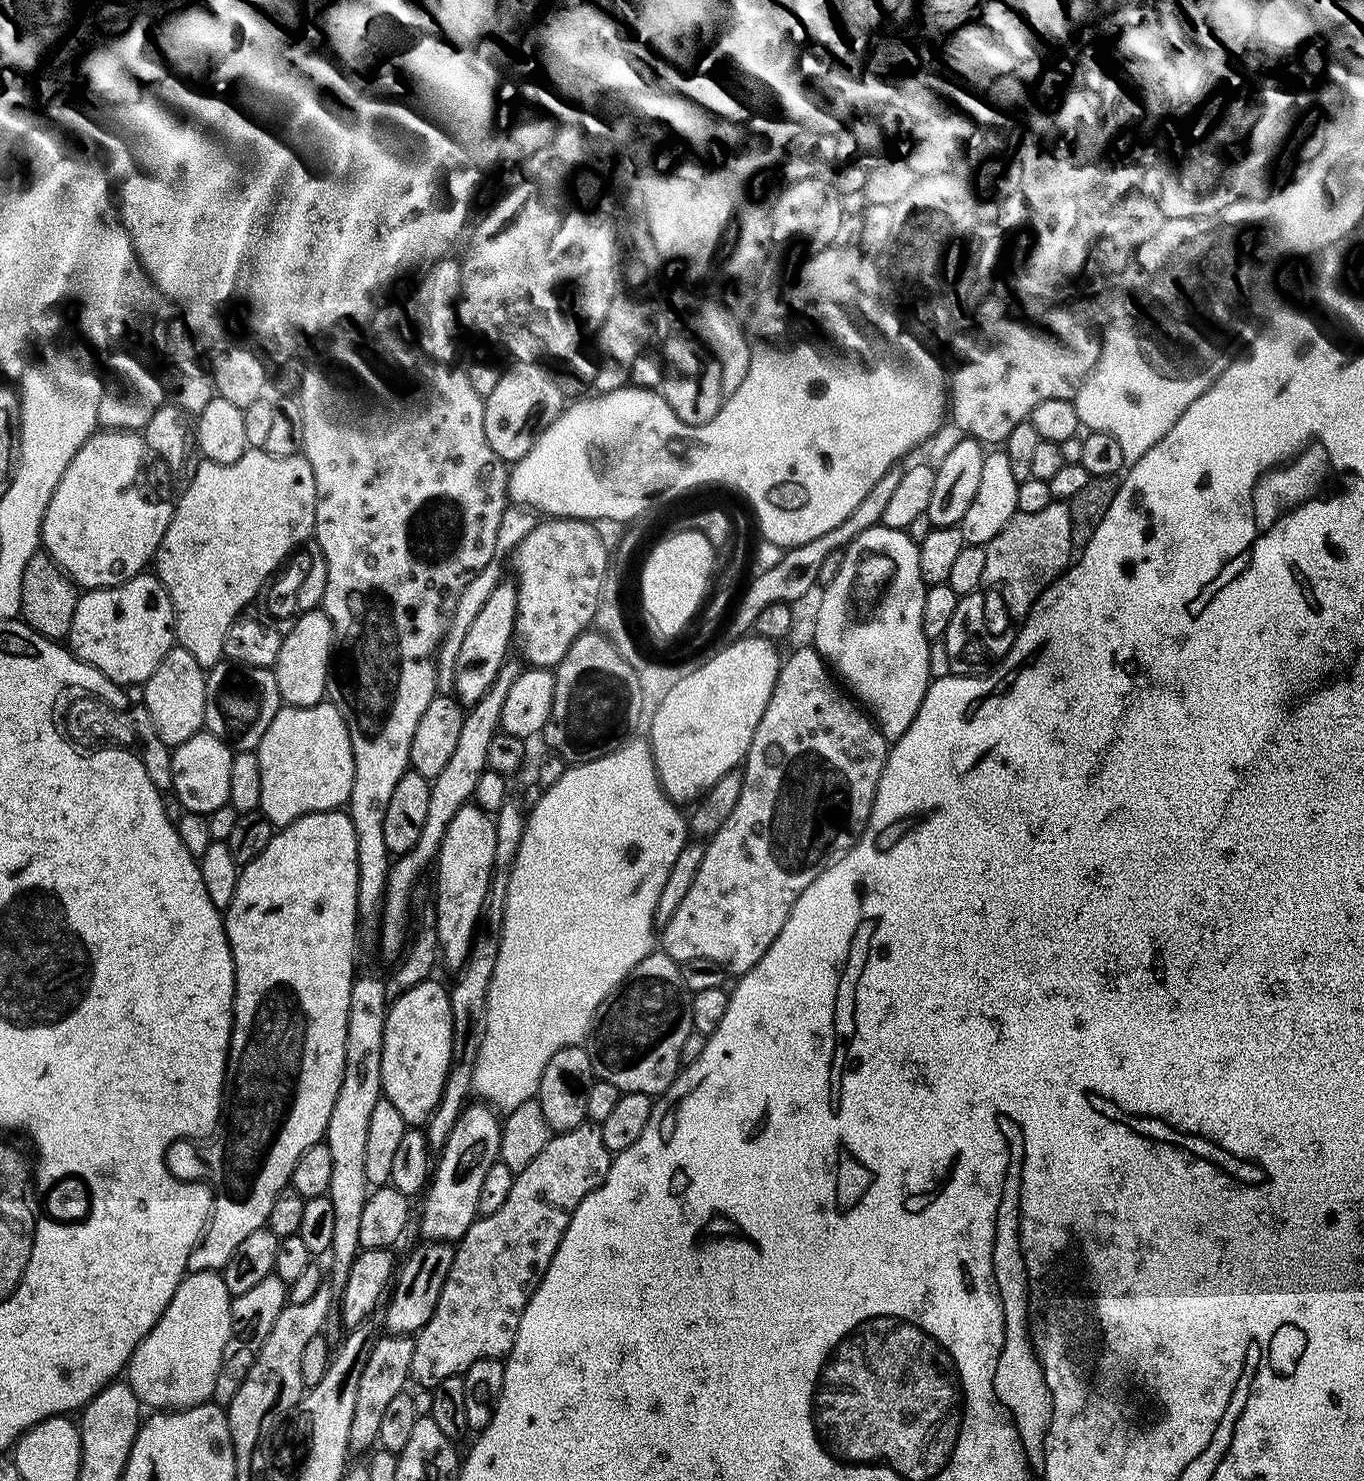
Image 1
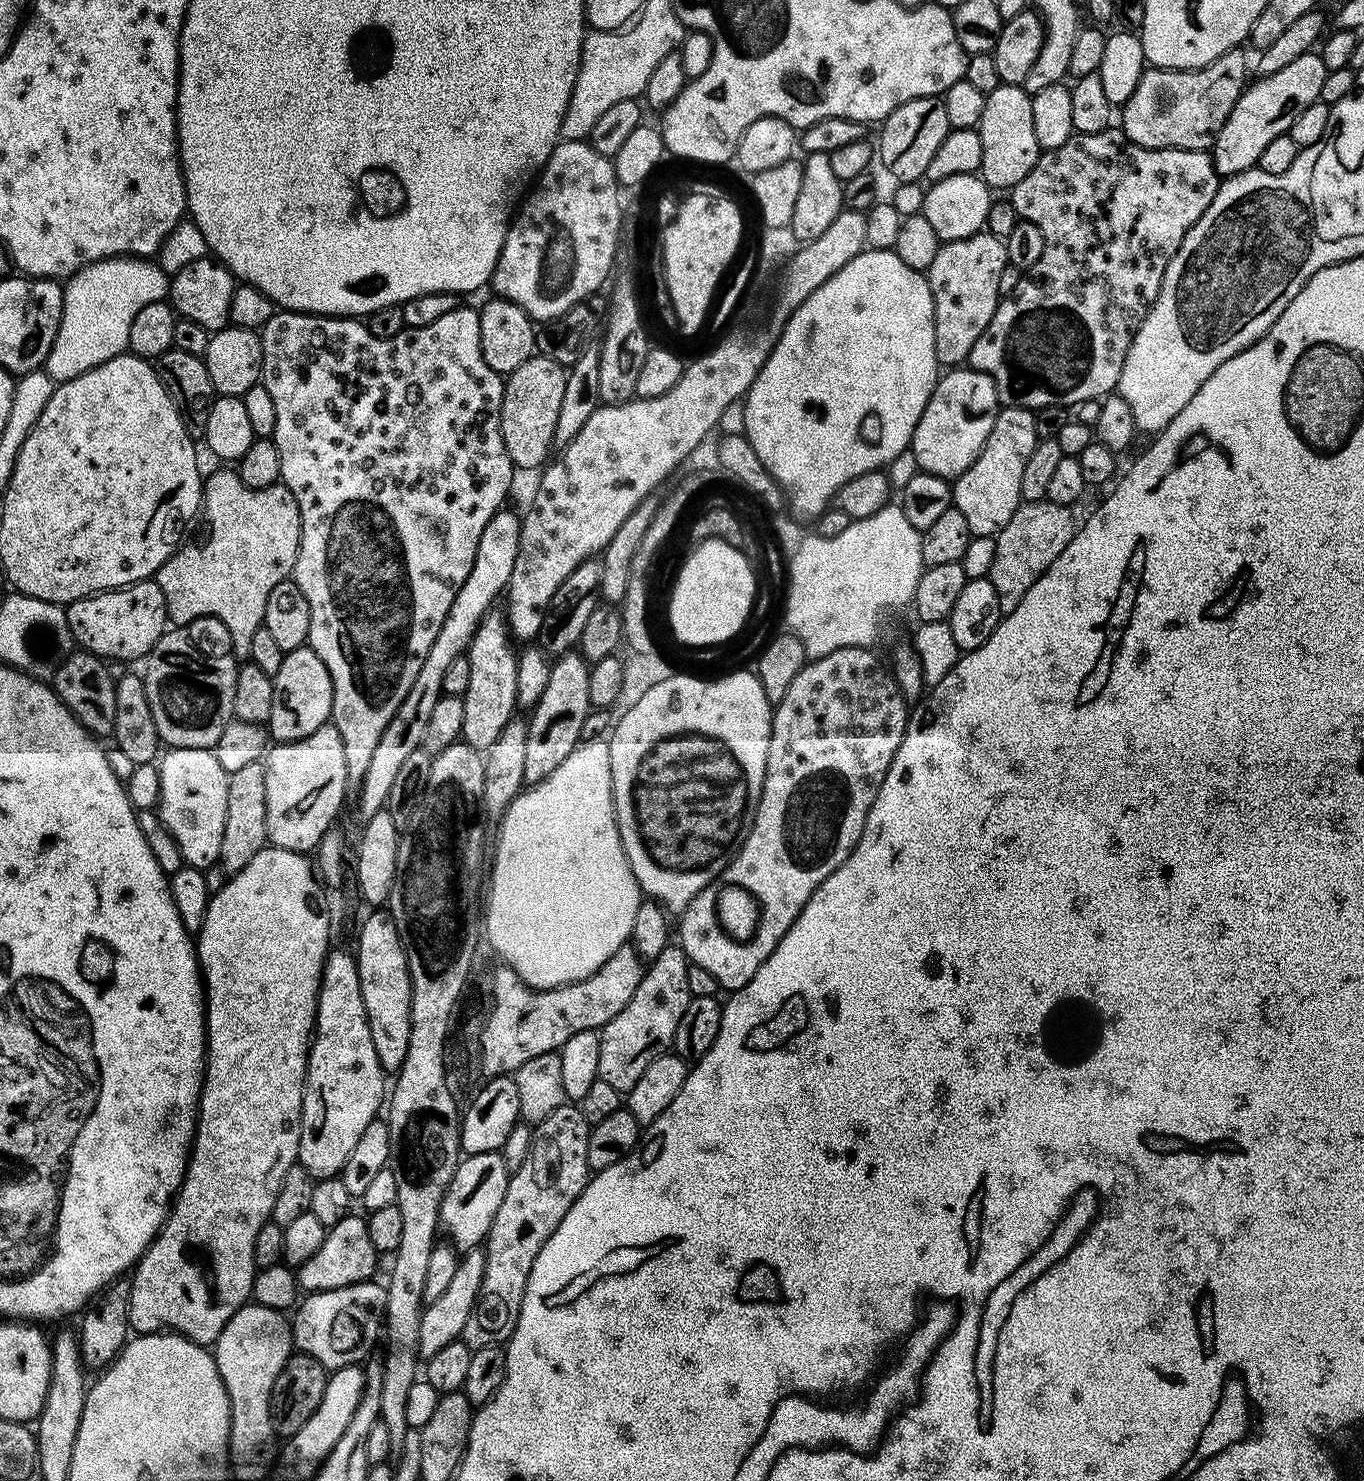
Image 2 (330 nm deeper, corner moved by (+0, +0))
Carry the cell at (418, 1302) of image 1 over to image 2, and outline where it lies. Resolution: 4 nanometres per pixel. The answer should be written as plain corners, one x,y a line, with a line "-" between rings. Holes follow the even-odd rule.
500,1152
465,1155
461,1159
458,1170
454,1170
454,1178
442,1198
440,1207
440,1223
443,1231
448,1231
447,1239
457,1249
481,1247
488,1239
488,1231
494,1222
494,1214
498,1214
498,1206
502,1206
502,1198
506,1198
509,1172

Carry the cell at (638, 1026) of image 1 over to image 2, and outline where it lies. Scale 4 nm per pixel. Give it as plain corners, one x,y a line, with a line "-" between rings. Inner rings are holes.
683,947
664,948
662,954
655,956
645,967
642,982
638,982
638,990
634,990
634,998
626,1002
615,1018
610,1018
605,1028
599,1029
599,1079
610,1082
610,1086
621,1094
632,1089
654,1058
673,1047
678,1022
682,1022
682,1014
686,1014
686,1006
692,1000
690,986
686,983
689,963

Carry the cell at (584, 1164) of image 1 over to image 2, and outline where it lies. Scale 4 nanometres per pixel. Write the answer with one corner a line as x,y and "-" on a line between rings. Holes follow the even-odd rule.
565,1102
531,1129
529,1153
522,1168
509,1175
506,1198
494,1214
494,1222
483,1245
486,1274
474,1310
464,1327
463,1341
469,1348
504,1346
516,1329
522,1298
530,1270
546,1242
558,1230
562,1218
582,1195
590,1179
586,1162
586,1146
590,1142
590,1126
582,1118
575,1103

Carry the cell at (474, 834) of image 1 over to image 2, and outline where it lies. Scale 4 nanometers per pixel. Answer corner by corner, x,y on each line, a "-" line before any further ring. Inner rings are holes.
493,610
478,626
472,643
468,645
466,657
470,664
470,678
462,695
464,711
460,735
463,743
477,750
486,750
498,742
498,734
514,719
516,703
517,653
508,645
510,633
505,617

